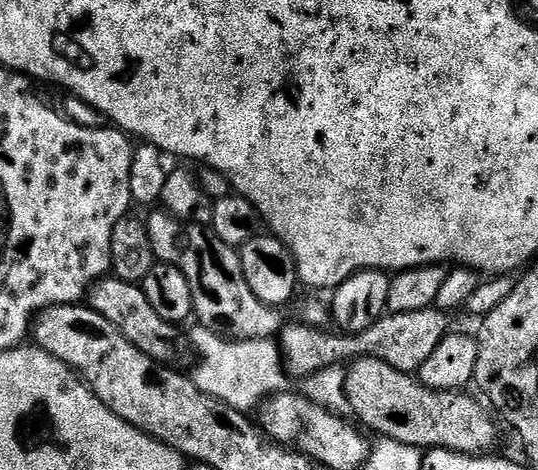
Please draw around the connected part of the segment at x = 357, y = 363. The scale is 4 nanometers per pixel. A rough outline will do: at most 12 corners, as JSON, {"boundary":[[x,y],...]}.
{"boundary":[[373,356],[344,373],[369,433],[421,450],[491,453],[479,399]]}

